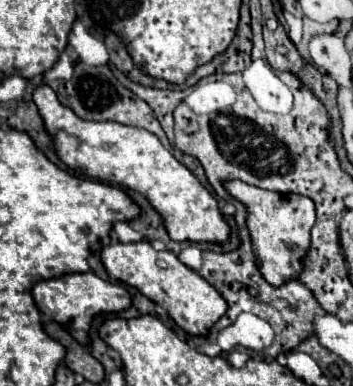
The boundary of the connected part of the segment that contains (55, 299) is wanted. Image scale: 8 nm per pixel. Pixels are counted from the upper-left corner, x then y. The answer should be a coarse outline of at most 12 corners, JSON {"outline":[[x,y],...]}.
{"outline":[[92,271],[40,281],[38,309],[78,343],[90,345],[92,319],[126,311],[124,285]]}

